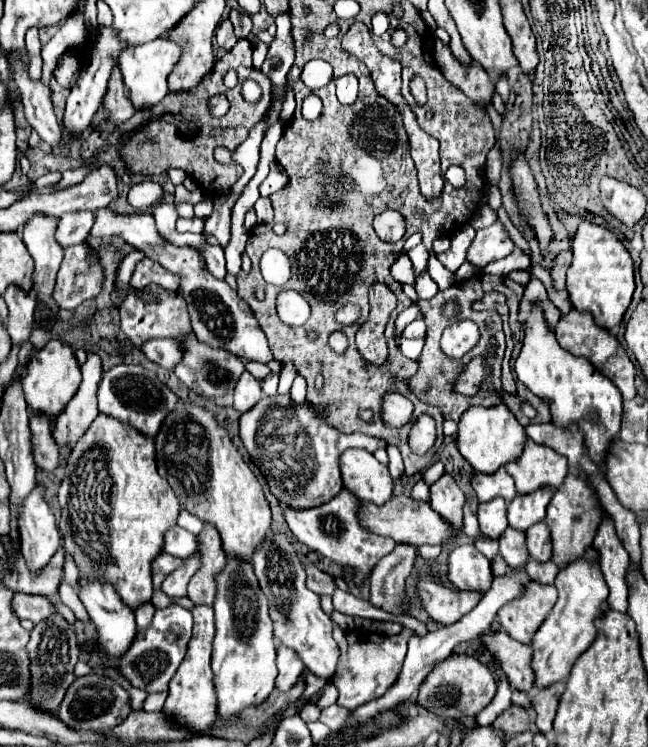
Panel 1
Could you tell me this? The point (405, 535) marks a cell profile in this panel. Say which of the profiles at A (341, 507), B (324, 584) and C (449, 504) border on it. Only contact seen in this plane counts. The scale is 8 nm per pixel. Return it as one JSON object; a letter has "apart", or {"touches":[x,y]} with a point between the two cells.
{"A":{"touches":[367,529]},"B":"apart","C":{"touches":[441,517]}}

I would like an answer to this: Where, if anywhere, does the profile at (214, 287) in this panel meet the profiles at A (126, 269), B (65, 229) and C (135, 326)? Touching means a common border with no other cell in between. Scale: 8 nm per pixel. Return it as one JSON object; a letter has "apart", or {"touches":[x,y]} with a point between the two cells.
{"A":{"touches":[142,252]},"B":{"touches":[94,220]},"C":{"touches":[187,310]}}

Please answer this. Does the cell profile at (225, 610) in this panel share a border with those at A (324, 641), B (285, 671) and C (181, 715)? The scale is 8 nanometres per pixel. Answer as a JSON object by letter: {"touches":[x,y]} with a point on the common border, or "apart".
{"A":{"touches":[267,600]},"B":{"touches":[276,664]},"C":{"touches":[211,660]}}

